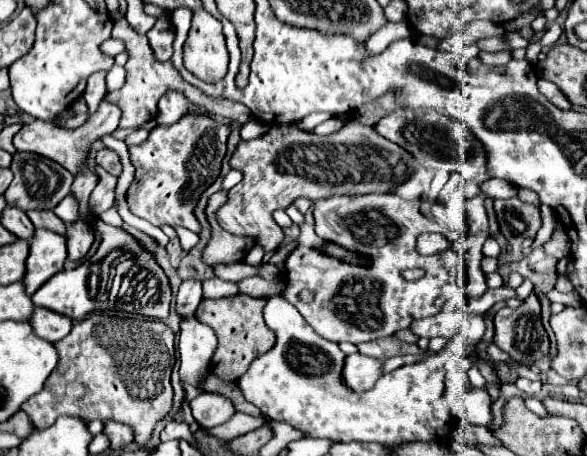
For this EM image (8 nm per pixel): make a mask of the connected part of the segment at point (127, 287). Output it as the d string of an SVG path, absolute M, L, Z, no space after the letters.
M95 217L93 225L103 235L101 247L95 251L95 255L75 269L53 275L37 293L33 293L33 303L37 307L69 315L75 321L83 319L91 311L115 311L119 307L121 311L133 311L159 321L167 319L171 305L171 287L155 255L141 247L139 241L123 227L107 225L99 217Z

